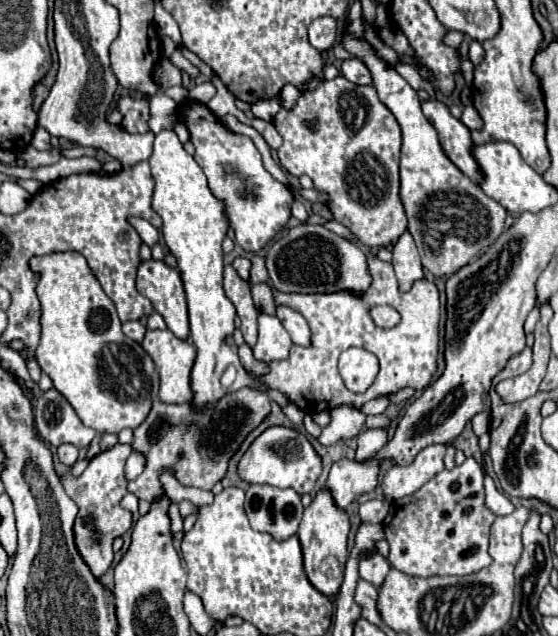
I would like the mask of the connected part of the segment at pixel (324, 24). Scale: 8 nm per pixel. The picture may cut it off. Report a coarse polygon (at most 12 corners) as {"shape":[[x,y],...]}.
{"shape":[[315,19],[309,25],[309,43],[327,51],[337,41],[337,21]]}

